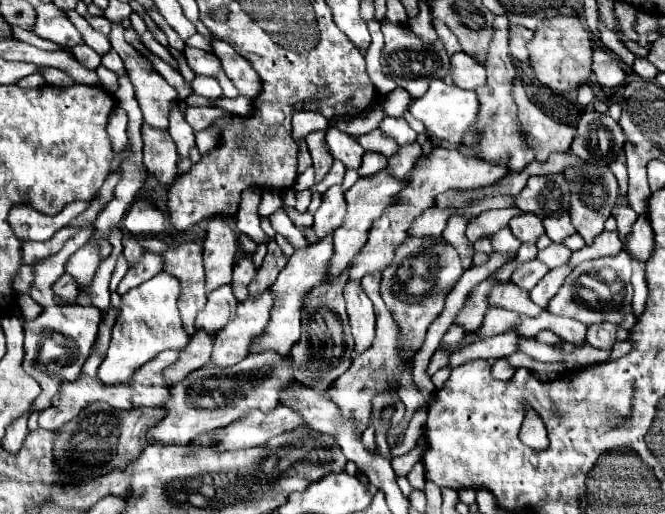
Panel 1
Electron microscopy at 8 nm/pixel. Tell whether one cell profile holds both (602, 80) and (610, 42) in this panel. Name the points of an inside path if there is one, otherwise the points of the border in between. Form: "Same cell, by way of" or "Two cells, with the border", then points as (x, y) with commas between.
Two cells, with the border (600, 45), (606, 51), (610, 51), (612, 55), (616, 56), (628, 70)

